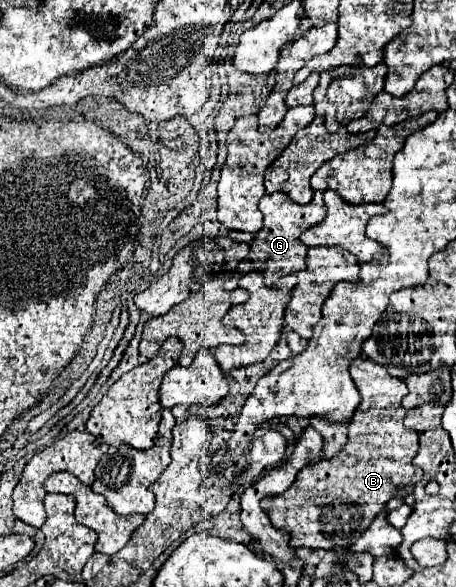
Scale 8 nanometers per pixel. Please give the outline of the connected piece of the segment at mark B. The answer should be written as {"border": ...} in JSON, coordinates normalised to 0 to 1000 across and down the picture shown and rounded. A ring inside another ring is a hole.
{"border":[[[781,610],[768,620],[768,637],[794,675],[794,685],[789,685],[776,712],[763,722],[763,750],[759,750],[754,763],[741,770],[741,777],[732,777],[724,784],[697,784],[697,787],[662,797],[654,804],[645,825],[623,842],[610,842],[601,848],[579,848],[570,855],[570,862],[596,886],[601,899],[627,903],[640,913],[640,920],[636,920],[640,934],[658,934],[658,930],[711,934],[711,937],[768,934],[781,923],[781,917],[811,896],[820,879],[833,869],[842,869],[842,862],[855,848],[864,848],[864,845],[886,848],[890,842],[899,842],[908,835],[908,828],[925,814],[925,797],[904,790],[904,780],[917,770],[917,736],[886,726],[890,698],[877,688],[882,678],[895,671],[886,647],[855,641],[842,624],[833,624],[816,613],[798,613],[798,610]]]}

